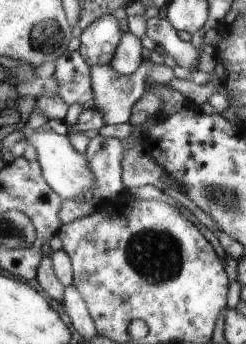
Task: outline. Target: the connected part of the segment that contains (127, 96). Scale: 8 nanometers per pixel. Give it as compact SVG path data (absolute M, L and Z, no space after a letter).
M144 60L129 76L115 72L110 64L89 67L95 109L100 112L105 125L129 123L131 108L145 94L146 77L155 65Z

